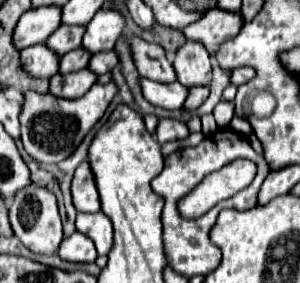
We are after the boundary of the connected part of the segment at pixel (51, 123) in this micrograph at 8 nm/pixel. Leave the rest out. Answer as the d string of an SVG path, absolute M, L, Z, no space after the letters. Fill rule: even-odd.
M114 82L108 84L94 84L82 98L68 100L58 98L54 94L38 94L28 90L24 94L22 114L20 114L20 130L22 130L22 144L24 150L40 164L58 164L68 158L76 146L84 140L84 136L92 130L92 126L104 116L108 104L118 94L118 86Z

